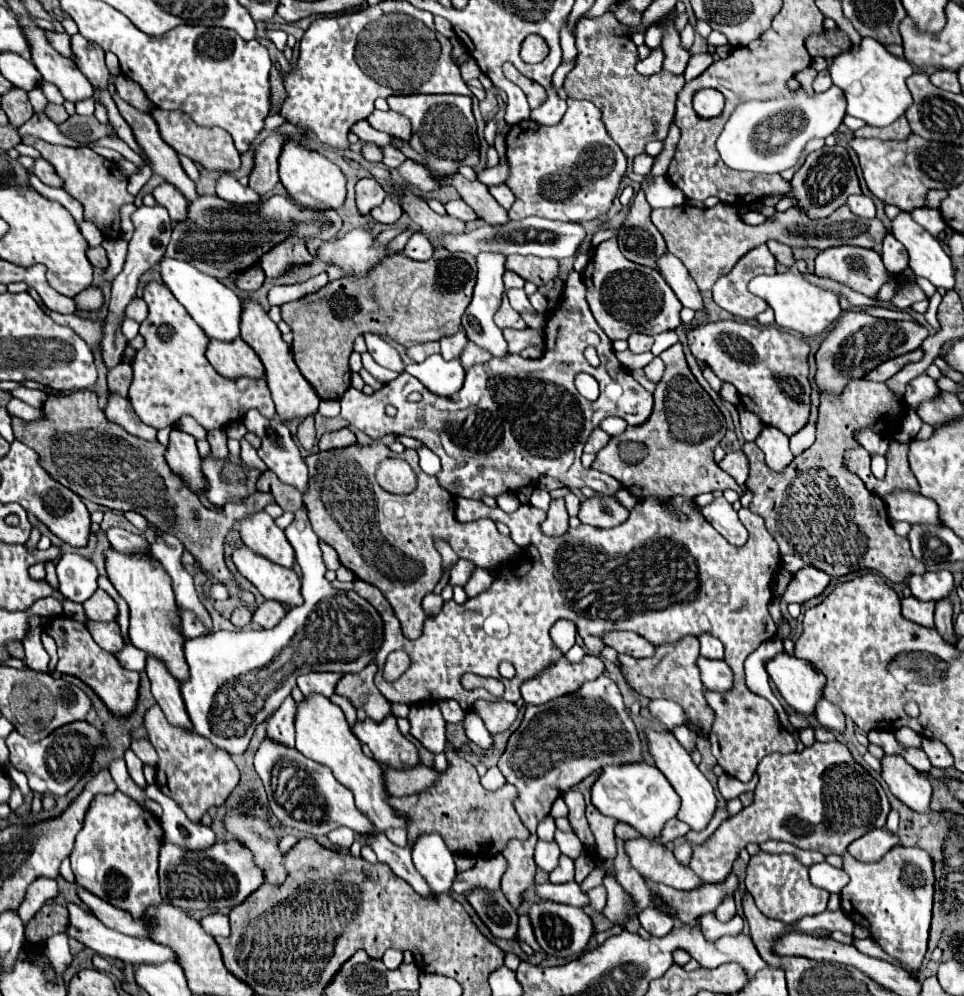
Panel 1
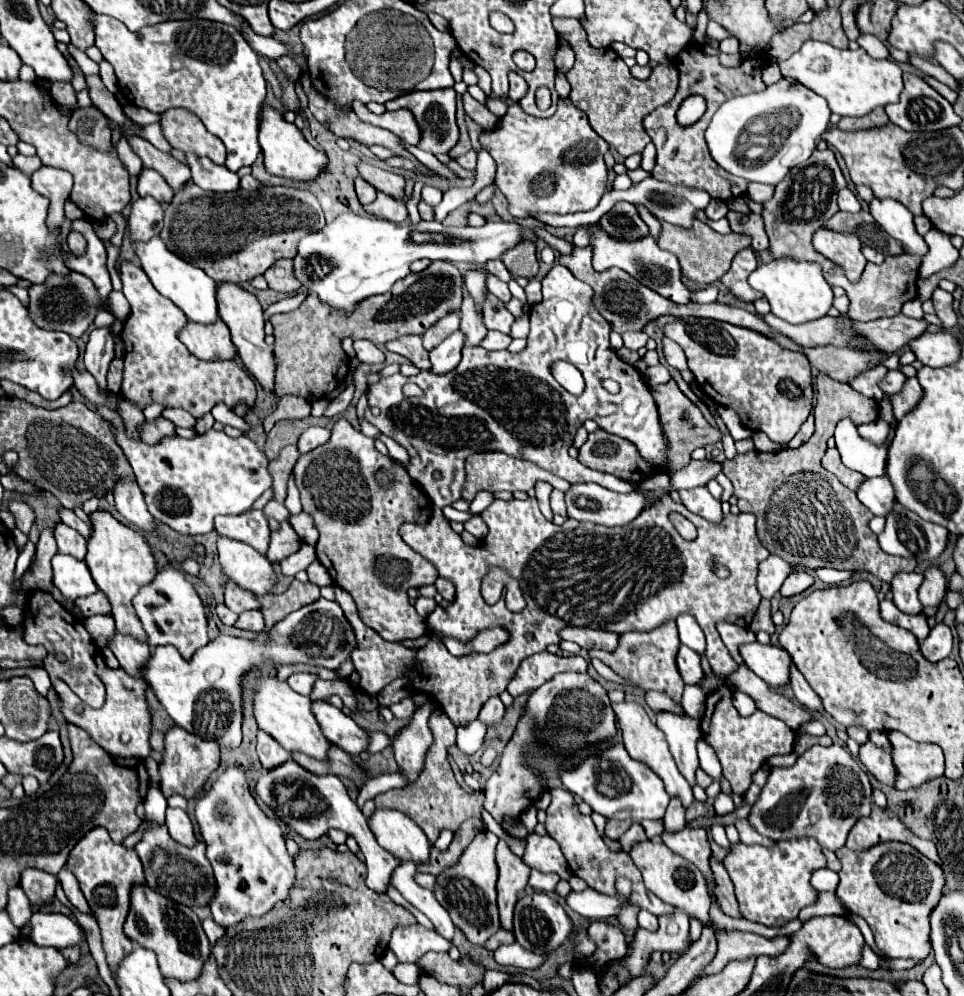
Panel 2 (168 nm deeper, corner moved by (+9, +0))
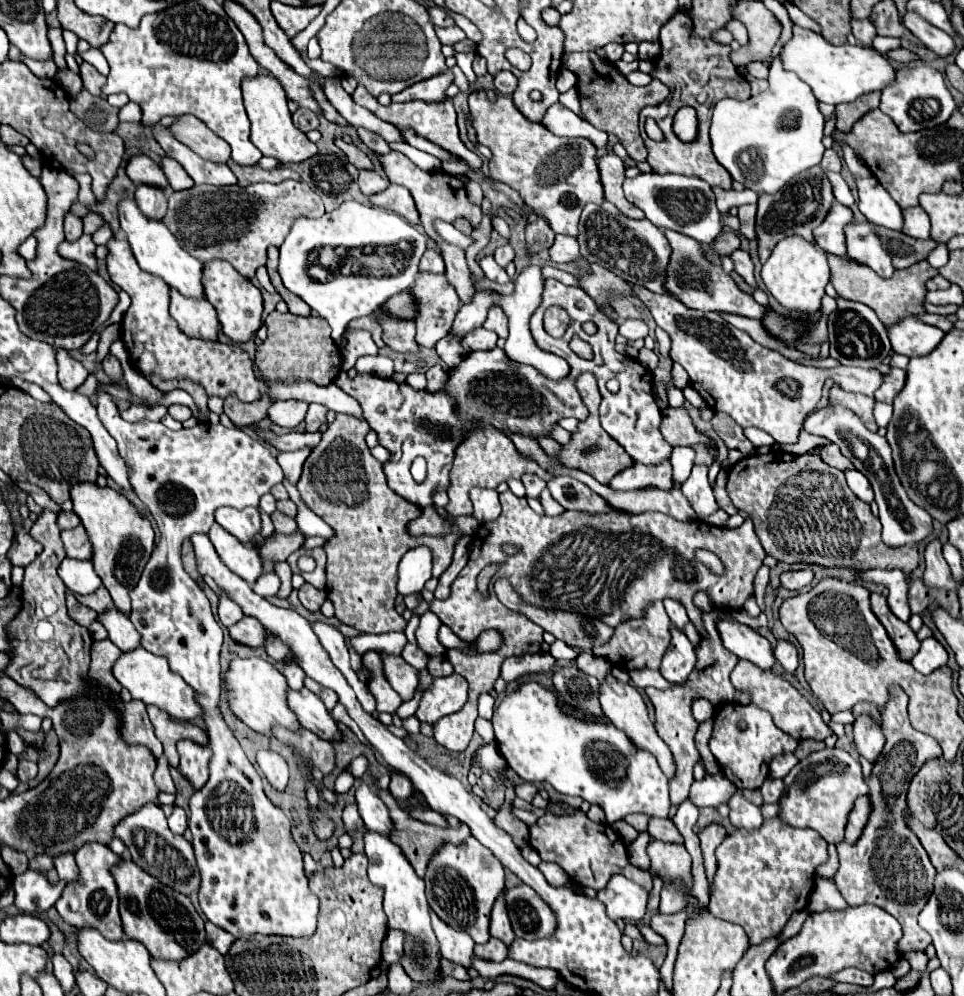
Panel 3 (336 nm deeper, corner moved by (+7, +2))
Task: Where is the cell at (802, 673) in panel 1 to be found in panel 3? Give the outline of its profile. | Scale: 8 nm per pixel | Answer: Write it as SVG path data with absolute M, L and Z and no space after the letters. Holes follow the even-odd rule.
M719 622L717 628L727 650L731 650L743 660L753 662L761 670L773 668L775 656L773 656L773 648L767 638L763 638L749 626L739 626L733 622Z

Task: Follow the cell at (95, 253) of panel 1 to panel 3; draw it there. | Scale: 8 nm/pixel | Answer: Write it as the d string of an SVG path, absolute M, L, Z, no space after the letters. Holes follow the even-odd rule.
M69 212L67 218L65 218L65 240L75 242L75 240L81 238L81 234L83 234L83 222L81 222L81 218L77 218L77 216L73 216Z

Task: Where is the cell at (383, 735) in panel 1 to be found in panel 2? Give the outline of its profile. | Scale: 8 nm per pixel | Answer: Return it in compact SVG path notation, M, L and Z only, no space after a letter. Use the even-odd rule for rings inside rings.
M313 702L313 712L315 720L319 720L323 736L327 736L331 744L341 746L341 750L345 750L351 756L357 756L367 748L369 736L365 734L365 730L361 730L339 708L331 706L329 702Z

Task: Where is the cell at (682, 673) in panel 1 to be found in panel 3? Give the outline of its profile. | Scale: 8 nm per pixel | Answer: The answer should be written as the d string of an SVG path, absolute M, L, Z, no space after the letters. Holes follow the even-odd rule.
M653 602L647 612L645 618L639 620L629 620L629 622L621 622L621 626L615 628L613 638L601 646L601 648L593 648L595 656L601 656L605 660L609 660L615 668L631 672L631 670L659 670L661 660L665 650L669 648L669 638L671 638L671 620L663 608L663 602ZM631 622L639 622L637 626L631 626Z

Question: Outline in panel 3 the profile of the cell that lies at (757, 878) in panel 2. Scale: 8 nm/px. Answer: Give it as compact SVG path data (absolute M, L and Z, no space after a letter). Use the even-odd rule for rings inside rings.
M779 818L765 820L755 832L735 830L717 848L717 874L711 894L713 916L739 924L751 944L777 936L793 912L807 908L809 890L815 886L815 870L825 864L825 838L811 828L793 828Z

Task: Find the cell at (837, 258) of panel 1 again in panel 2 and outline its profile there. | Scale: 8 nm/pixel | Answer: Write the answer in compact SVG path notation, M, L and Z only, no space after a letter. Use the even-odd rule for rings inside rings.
M821 226L813 234L813 246L831 262L839 264L849 280L859 280L867 260L861 254L861 240L857 236L851 236L849 232L831 232L829 228Z

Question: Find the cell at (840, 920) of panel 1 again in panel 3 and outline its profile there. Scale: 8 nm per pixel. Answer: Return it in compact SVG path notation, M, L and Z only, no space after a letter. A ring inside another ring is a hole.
M825 878L815 880L815 888L809 896L809 912L825 912L825 910L845 910L849 904L837 890L835 882L829 882Z

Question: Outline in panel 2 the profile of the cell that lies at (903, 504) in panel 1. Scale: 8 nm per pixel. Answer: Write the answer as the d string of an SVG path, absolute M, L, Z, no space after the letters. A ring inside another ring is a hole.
M887 473L883 478L865 478L855 490L861 504L865 504L875 516L885 516L893 508L895 490Z

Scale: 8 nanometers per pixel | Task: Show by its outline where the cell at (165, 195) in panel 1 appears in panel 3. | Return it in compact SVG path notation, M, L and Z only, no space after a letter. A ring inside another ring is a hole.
M139 154L133 156L131 162L127 164L127 176L137 184L149 184L149 186L157 186L157 188L167 188L169 182L161 170L161 166L157 162L153 162L151 158Z

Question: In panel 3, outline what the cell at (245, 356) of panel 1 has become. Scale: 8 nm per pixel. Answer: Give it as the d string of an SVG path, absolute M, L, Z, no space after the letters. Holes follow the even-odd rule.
M171 288L171 316L179 324L179 330L189 338L217 342L219 338L219 318L215 308L205 300L191 300Z

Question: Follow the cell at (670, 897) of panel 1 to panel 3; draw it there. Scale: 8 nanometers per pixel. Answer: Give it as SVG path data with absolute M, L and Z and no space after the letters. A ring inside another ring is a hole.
M575 808L571 814L553 814L547 810L531 828L531 838L529 844L539 852L541 860L557 862L573 882L585 888L601 890L605 888L609 876L613 872L619 872L627 876L629 880L637 882L641 888L645 888L649 894L653 890L653 878L649 870L641 870L633 866L627 858L627 848L625 842L605 824L597 824L587 818L587 814L581 808Z

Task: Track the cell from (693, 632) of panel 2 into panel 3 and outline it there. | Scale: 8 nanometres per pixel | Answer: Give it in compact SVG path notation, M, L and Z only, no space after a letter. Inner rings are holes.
M665 600L663 604L665 604L665 610L667 610L673 626L679 628L679 630L683 630L689 624L689 616L687 616L685 608L681 606L681 602L677 602L677 600Z

